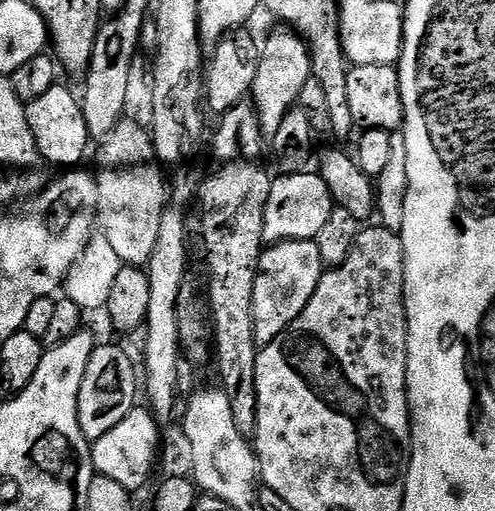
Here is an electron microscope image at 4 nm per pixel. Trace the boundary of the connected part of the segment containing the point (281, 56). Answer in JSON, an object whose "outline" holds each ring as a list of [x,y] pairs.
{"outline":[[[277,26],[266,40],[260,41],[259,47],[259,70],[255,70],[251,103],[257,112],[262,135],[271,138],[285,115],[296,105],[304,83],[313,79],[313,71],[309,47],[291,28]]]}

